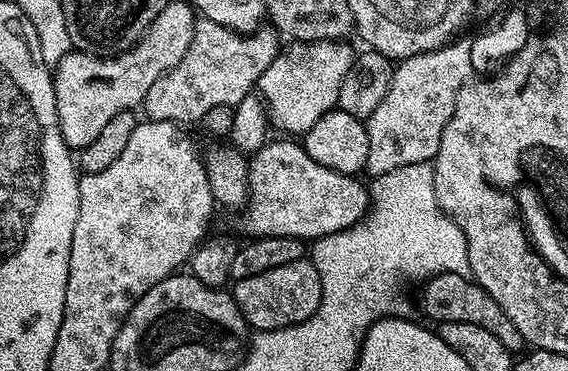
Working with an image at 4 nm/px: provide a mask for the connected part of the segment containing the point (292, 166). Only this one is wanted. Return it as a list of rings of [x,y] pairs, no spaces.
[[[289,137],[279,138],[283,139],[274,138],[266,142],[265,146],[260,147],[249,159],[249,201],[243,209],[246,236],[270,235],[312,241],[331,233],[339,233],[365,218],[370,210],[369,192],[366,184],[360,183],[360,178],[335,173],[319,165],[319,161],[311,161],[311,157],[300,142],[292,143],[294,140]]]

